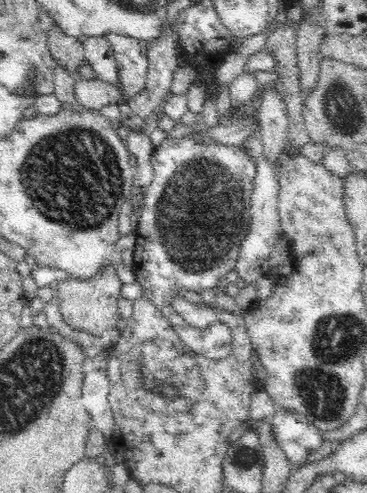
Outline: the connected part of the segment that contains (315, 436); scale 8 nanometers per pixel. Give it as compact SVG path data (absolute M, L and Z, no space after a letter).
M280 410L268 418L276 442L294 466L304 466L311 452L323 444L321 430L294 411Z

